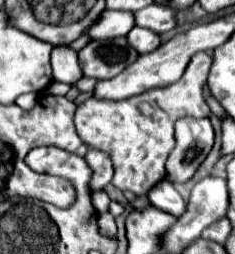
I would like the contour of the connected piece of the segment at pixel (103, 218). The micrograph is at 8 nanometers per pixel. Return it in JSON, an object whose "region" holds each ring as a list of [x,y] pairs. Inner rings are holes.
{"region":[[[110,212],[100,214],[100,230],[104,234],[116,234],[116,222],[114,216]],[[110,226],[110,228],[108,228]]]}

